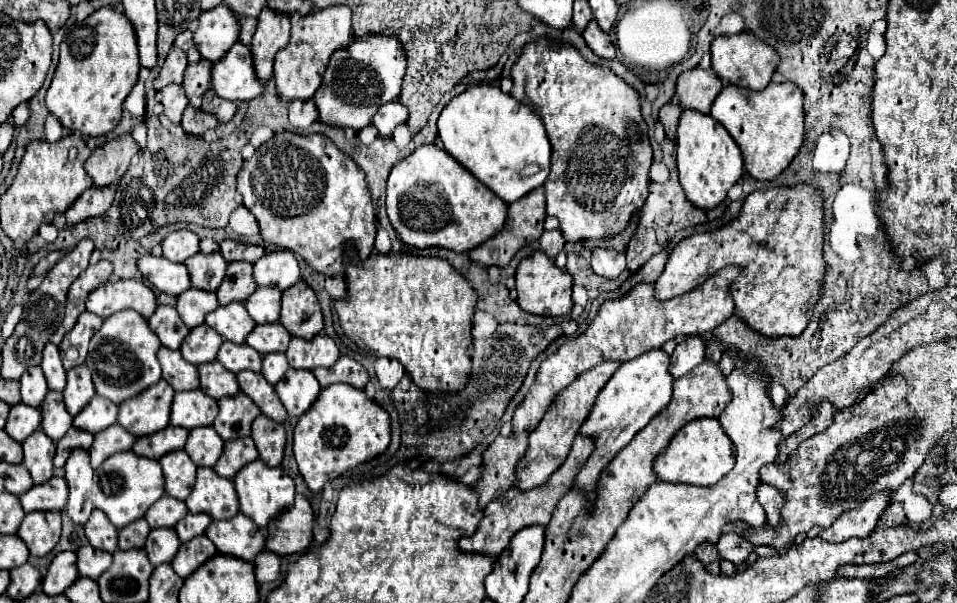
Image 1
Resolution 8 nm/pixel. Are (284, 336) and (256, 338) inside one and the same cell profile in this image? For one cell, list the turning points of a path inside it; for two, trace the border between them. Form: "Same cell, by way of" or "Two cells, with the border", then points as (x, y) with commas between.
Same cell, by way of (276, 338), (263, 347)

